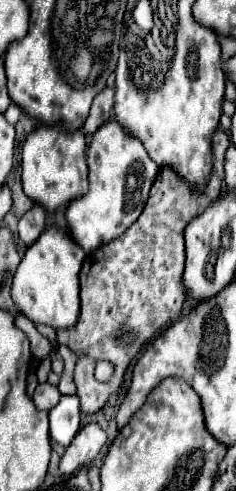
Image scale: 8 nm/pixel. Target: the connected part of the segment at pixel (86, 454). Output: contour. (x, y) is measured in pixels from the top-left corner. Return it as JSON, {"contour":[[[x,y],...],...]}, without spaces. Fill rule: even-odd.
{"contour":[[[98,423],[84,425],[74,437],[74,441],[70,443],[70,447],[66,447],[66,453],[60,461],[60,473],[72,475],[80,465],[90,463],[100,453],[106,439],[108,437]]]}

